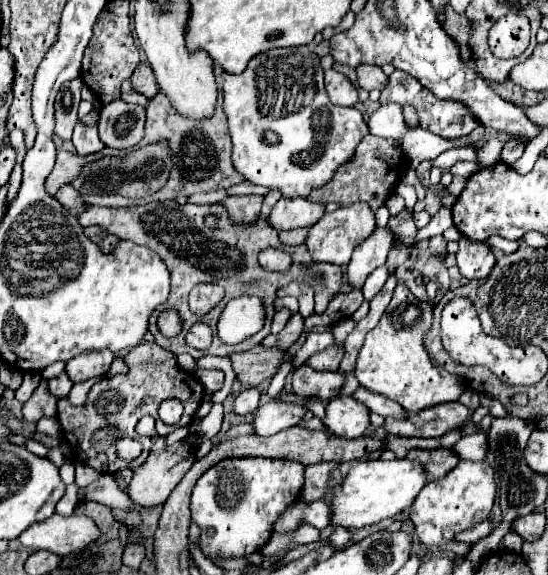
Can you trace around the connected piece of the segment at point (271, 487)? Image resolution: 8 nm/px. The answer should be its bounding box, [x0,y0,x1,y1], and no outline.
[192,457,304,559]

